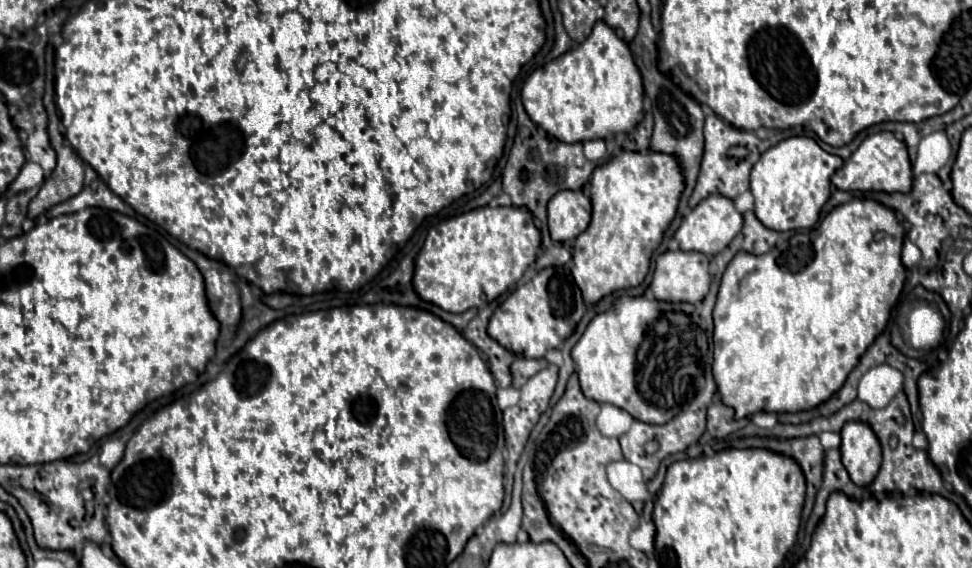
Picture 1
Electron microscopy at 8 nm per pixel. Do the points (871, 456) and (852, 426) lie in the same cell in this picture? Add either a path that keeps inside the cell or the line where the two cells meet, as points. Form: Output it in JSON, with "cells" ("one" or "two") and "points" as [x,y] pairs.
{"cells":"one","points":[[875,450],[866,433]]}

